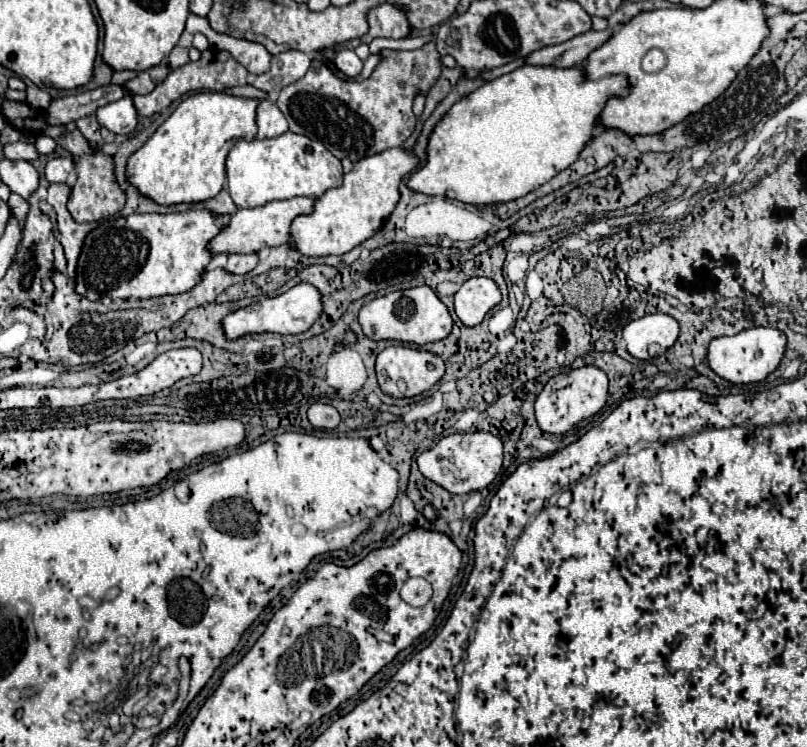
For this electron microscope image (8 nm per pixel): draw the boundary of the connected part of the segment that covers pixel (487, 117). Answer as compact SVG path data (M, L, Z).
M523 65L513 73L483 83L445 113L429 137L425 165L409 177L407 187L423 195L447 197L471 205L515 201L567 169L589 141L589 135L597 125L597 115L605 107L607 99L627 95L627 91L627 79L623 75L585 81L583 71L575 67L555 69Z

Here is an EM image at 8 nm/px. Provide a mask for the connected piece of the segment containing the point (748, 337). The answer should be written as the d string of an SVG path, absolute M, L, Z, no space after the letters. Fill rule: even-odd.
M753 327L741 331L733 337L717 337L709 343L707 349L707 365L721 377L735 385L743 383L759 383L769 373L773 373L785 351L785 335L773 327Z

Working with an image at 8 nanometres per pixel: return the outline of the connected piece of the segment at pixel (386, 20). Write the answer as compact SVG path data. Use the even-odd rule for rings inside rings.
M381 3L373 7L367 13L367 23L369 23L369 39L375 37L389 37L389 39L403 39L409 37L411 25L409 19L405 17L405 9L401 5L389 5Z

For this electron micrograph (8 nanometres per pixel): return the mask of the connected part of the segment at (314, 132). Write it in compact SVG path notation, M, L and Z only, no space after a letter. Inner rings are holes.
M429 43L415 51L381 51L381 55L383 55L381 63L365 81L343 81L325 63L313 61L305 77L295 81L293 85L287 85L279 93L277 105L285 115L285 119L289 121L289 131L321 141L337 159L349 157L351 161L359 161L385 149L401 147L401 143L413 133L417 123L417 117L413 115L411 109L415 91L427 93L429 87L437 81L441 73L441 55L437 53L435 43Z

